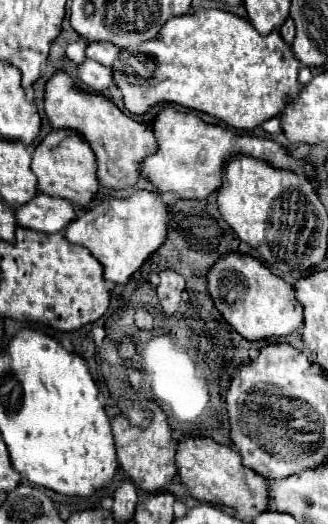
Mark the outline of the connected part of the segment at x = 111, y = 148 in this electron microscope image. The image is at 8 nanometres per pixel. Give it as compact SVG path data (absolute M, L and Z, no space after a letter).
M57 71L45 85L45 115L53 129L73 129L91 145L97 157L97 179L105 189L127 189L139 177L139 163L157 149L153 131L121 111L109 97L77 87L75 75Z

